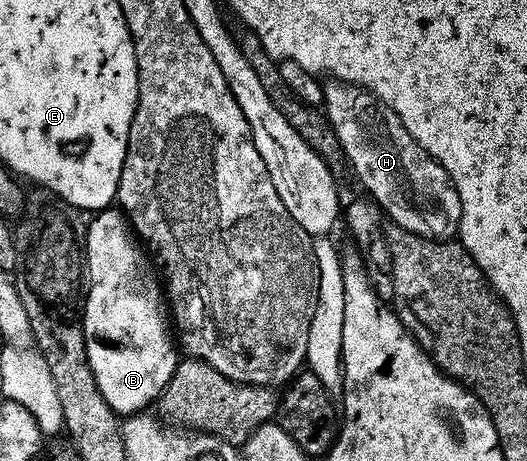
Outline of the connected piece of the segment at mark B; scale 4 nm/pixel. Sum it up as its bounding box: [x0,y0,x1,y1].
[82,209,178,417]

